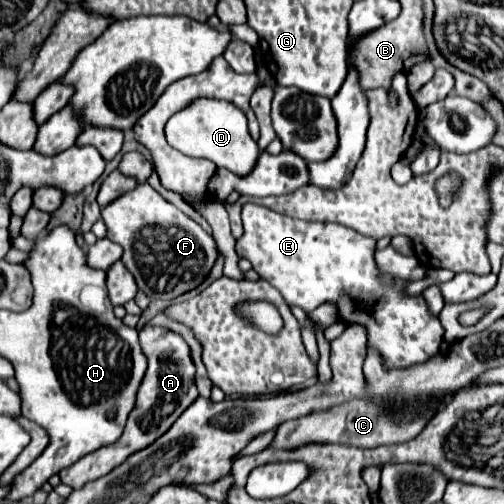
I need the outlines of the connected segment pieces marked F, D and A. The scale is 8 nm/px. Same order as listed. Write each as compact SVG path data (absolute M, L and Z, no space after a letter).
M139 184L135 190L119 196L103 208L107 238L123 246L123 262L135 276L139 290L149 298L173 300L199 286L217 260L217 244L195 220L167 202L151 184Z
M195 98L183 110L175 112L165 128L167 142L187 156L201 156L213 160L217 166L231 170L233 174L249 174L257 162L259 148L247 130L247 118L225 100Z
M145 326L139 330L139 344L147 358L149 368L139 386L135 408L131 410L125 430L117 442L113 442L109 446L101 446L99 450L85 454L75 464L71 464L59 472L61 482L69 484L75 490L85 486L91 480L97 480L97 478L109 474L113 468L121 466L131 454L153 444L159 436L163 436L173 426L173 422L179 418L179 414L197 398L197 386L193 380L195 366L189 356L189 348L179 334L165 330L165 328Z

